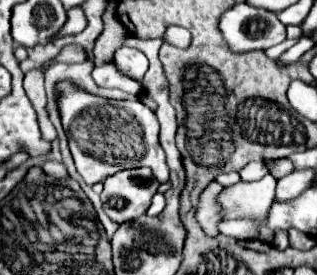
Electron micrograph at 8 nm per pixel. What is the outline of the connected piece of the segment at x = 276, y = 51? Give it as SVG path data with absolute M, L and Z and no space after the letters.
M286 39L282 43L268 48L265 53L271 59L278 59L287 49L292 47L298 42L298 40Z

